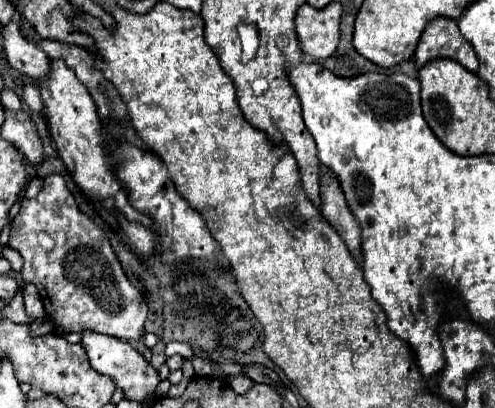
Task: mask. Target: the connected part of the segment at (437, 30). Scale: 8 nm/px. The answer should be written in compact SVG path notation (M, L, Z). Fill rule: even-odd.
M437 18L425 28L415 52L417 70L421 70L427 62L435 58L455 60L469 72L477 72L479 68L479 60L473 46L459 34L457 22L449 18Z

